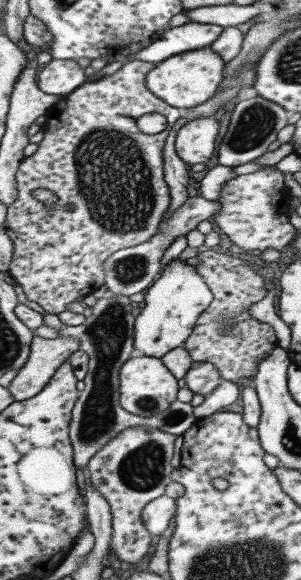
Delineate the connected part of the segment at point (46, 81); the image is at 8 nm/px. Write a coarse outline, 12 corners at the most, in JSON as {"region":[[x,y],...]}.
{"region":[[53,59],[39,72],[38,88],[55,96],[86,83],[76,60]]}

